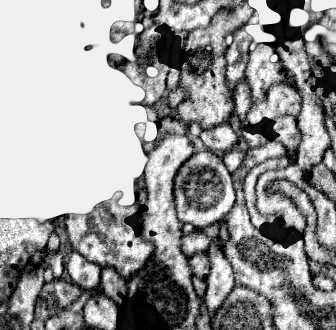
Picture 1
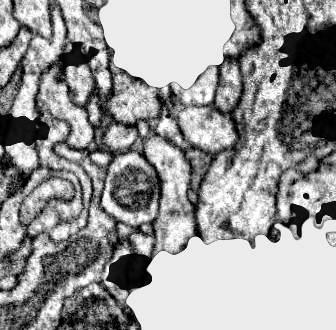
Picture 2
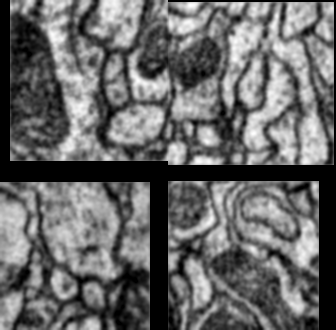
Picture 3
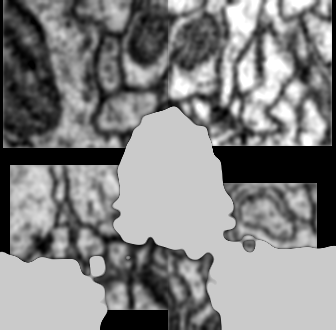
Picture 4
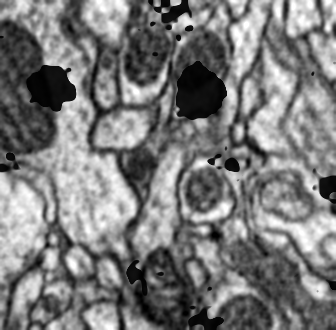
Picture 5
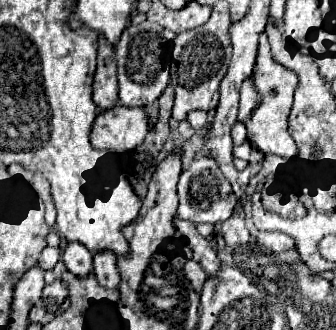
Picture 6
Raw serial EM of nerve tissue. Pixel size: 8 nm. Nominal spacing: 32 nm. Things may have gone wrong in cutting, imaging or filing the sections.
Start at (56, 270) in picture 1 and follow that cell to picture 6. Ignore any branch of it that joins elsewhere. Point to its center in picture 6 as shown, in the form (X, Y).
(49, 259)

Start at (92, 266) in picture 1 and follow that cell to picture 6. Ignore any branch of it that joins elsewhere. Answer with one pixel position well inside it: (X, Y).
(76, 257)

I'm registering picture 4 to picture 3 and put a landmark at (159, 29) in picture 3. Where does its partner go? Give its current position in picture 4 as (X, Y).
(153, 15)

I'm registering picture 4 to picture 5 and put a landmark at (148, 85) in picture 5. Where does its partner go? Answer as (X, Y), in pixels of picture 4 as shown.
(151, 67)

